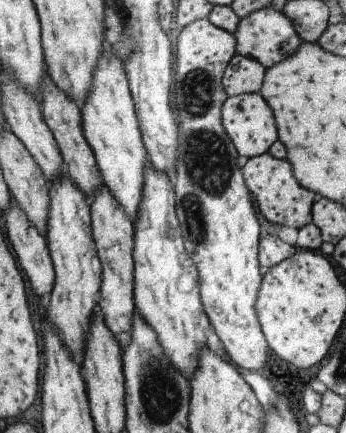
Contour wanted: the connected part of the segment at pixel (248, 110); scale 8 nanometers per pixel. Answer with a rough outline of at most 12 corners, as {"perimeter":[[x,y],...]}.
{"perimeter":[[260,93],[227,97],[222,125],[238,154],[267,153],[278,139]]}

